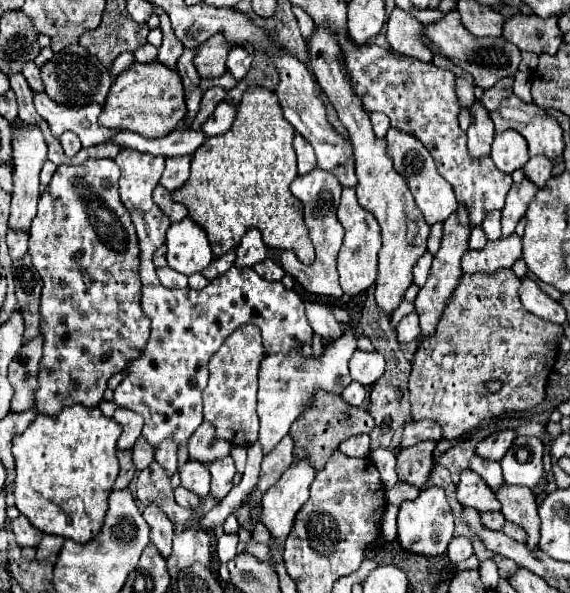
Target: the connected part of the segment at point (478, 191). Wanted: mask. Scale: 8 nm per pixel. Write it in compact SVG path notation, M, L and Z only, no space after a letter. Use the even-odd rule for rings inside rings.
M348 37L340 39L340 45L346 53L344 59L352 87L362 99L364 109L368 113L386 113L394 129L410 133L424 143L434 157L440 175L454 187L458 203L468 207L472 225L480 225L488 211L502 209L506 193L512 187L512 177L498 171L490 157L482 157L478 161L470 159L466 133L458 125L460 105L454 93L454 73L378 45L358 47Z

